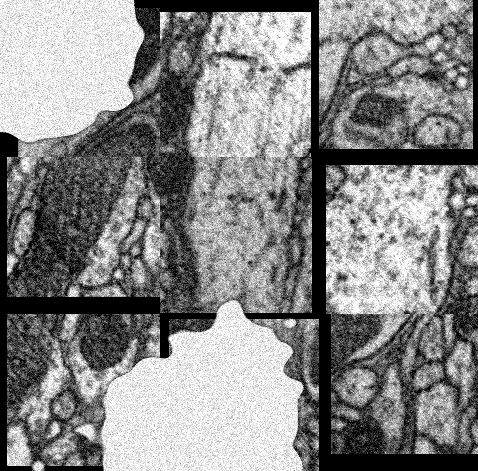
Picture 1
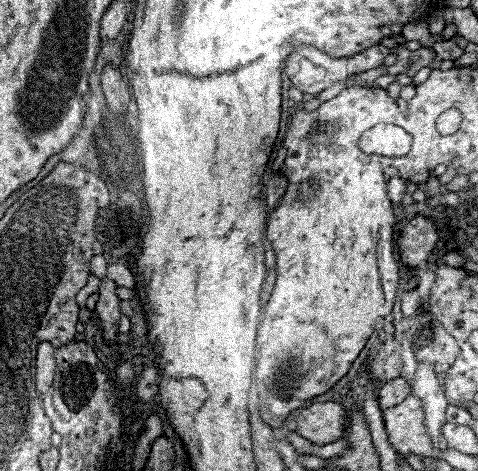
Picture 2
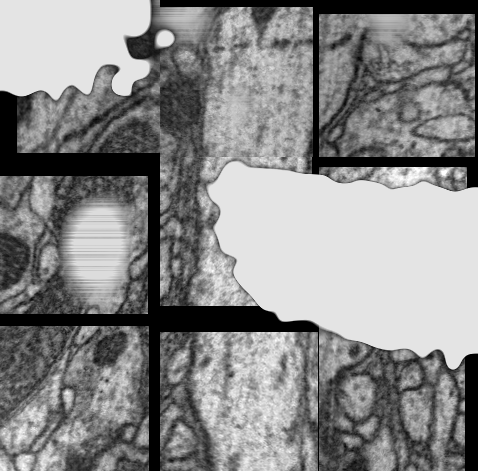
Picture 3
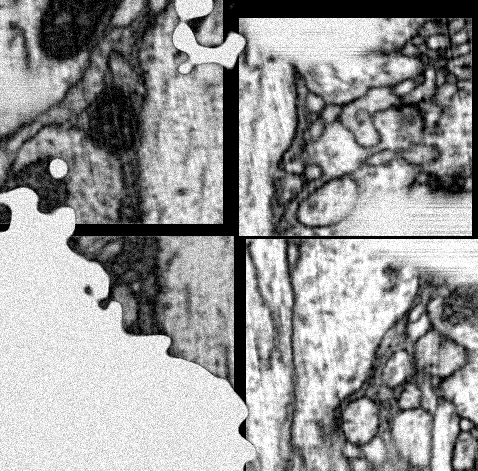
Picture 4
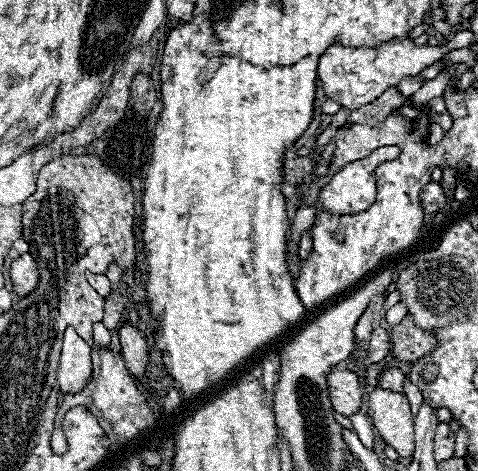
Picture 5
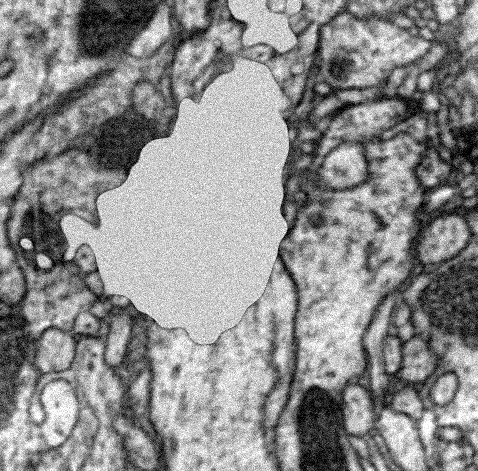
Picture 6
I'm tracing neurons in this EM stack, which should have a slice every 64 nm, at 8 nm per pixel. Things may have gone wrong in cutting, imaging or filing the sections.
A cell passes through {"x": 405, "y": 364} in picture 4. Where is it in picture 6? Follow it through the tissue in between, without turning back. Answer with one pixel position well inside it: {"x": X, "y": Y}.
{"x": 392, "y": 346}

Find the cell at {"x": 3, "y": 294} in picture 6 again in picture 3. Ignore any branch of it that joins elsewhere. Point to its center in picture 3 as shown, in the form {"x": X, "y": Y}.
{"x": 50, "y": 262}

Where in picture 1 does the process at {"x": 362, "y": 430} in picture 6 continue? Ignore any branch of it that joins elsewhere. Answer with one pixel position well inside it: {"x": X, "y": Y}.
{"x": 358, "y": 387}

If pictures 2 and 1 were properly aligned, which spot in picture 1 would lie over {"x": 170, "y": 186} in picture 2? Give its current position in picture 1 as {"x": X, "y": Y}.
{"x": 207, "y": 145}

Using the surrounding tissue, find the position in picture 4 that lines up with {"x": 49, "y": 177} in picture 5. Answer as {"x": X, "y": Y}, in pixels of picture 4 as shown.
{"x": 28, "y": 158}

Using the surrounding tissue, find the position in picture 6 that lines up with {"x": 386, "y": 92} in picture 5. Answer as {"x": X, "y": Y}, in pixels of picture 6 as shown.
{"x": 384, "y": 76}

